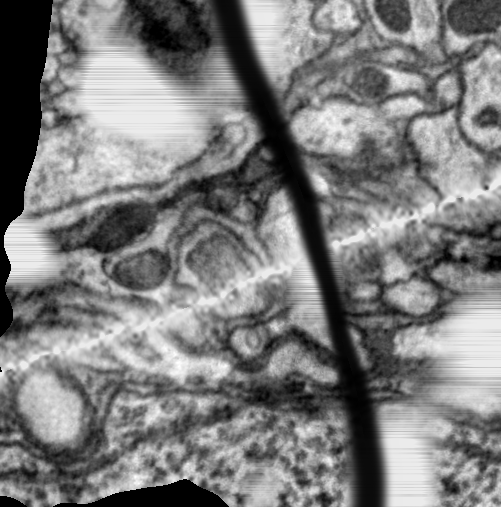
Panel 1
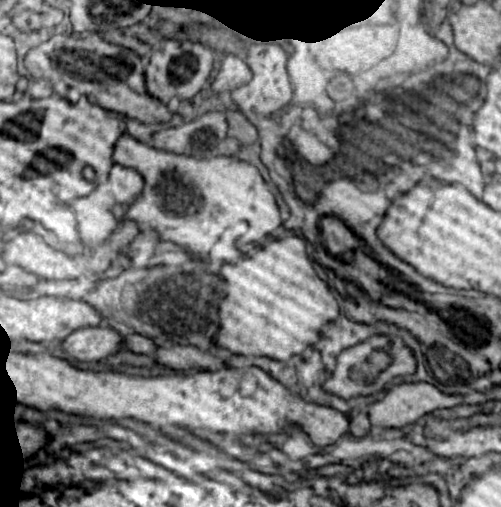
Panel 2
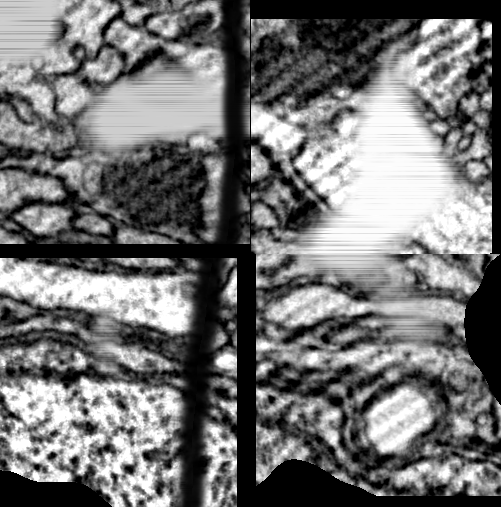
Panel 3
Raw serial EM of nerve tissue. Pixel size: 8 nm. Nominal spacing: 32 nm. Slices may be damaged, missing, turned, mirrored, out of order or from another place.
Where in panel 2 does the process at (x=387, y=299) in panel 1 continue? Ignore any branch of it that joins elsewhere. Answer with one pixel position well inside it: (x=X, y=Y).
(x=87, y=345)

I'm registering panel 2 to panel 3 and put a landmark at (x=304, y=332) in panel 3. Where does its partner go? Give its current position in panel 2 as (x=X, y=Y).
(x=405, y=430)

